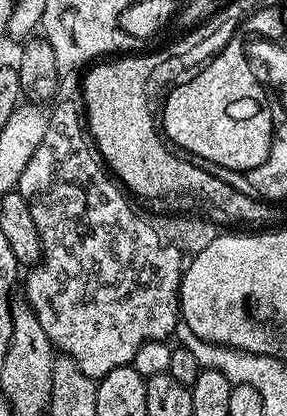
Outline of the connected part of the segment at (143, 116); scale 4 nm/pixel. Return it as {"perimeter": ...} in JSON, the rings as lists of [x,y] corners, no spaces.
{"perimeter":[[[119,55],[114,59],[100,60],[86,70],[88,73],[83,77],[82,104],[85,106],[85,125],[98,156],[104,166],[117,178],[118,184],[131,195],[138,193],[161,195],[197,189],[211,193],[213,181],[209,179],[209,174],[212,170],[176,152],[165,140],[157,124],[157,117],[147,117],[147,105],[143,105],[143,77],[147,77],[147,69],[151,69],[147,61],[137,61],[133,55]]]}

